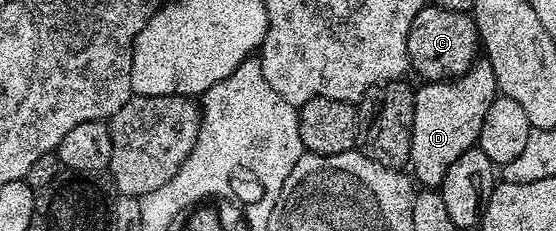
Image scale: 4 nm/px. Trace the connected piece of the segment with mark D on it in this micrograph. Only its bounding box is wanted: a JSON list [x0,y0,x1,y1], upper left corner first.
[408,58,498,190]

